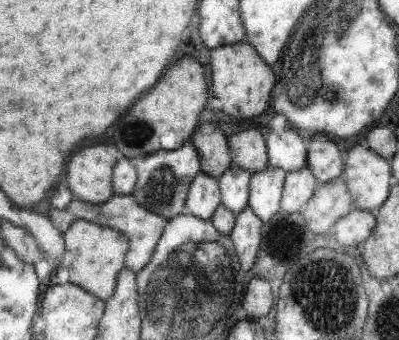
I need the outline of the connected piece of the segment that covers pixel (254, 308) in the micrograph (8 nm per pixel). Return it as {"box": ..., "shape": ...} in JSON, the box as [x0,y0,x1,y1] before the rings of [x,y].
{"box":[243,275,272,321],"shape":[[[255,275],[251,281],[247,281],[247,293],[243,297],[245,317],[249,320],[259,321],[272,308],[272,299],[269,283],[263,281],[259,275]]]}

